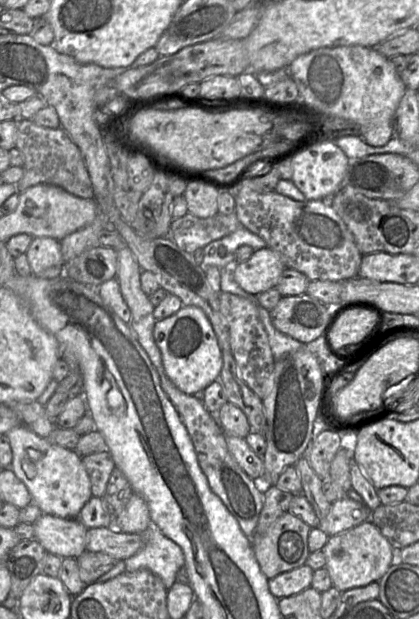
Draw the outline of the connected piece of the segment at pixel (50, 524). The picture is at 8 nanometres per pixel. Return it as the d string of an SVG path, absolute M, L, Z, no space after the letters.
M42 514L34 523L34 538L49 553L77 558L86 551L88 528L77 518Z

